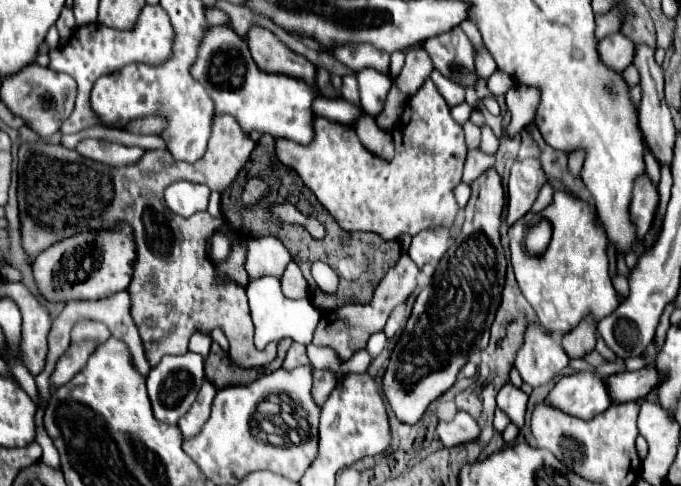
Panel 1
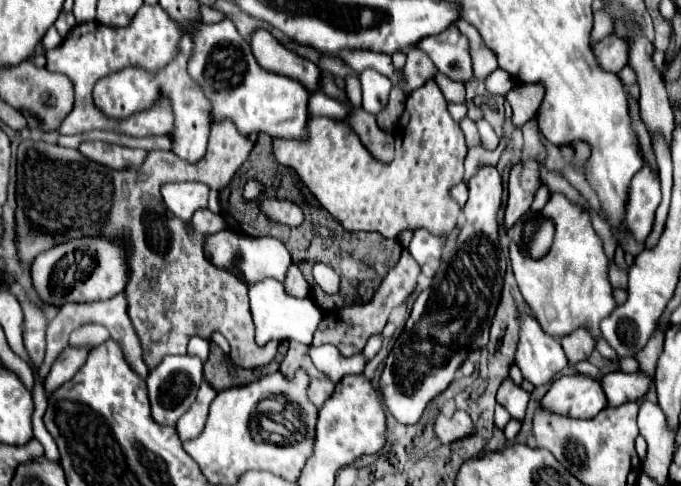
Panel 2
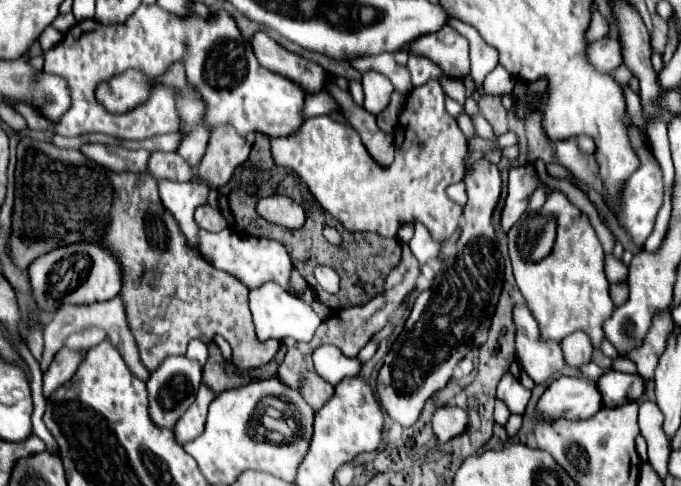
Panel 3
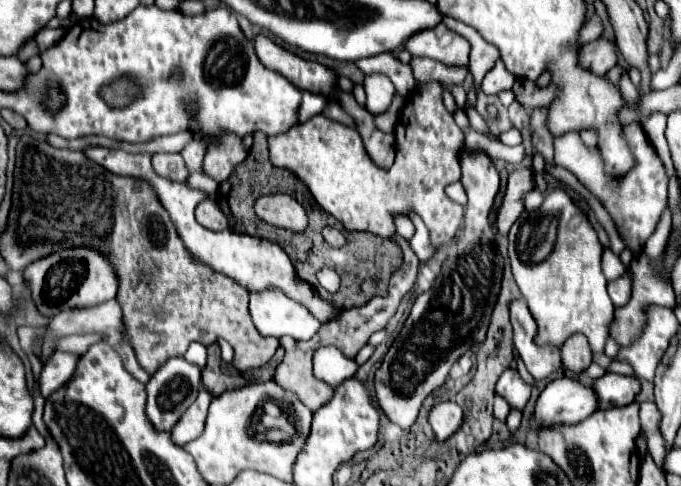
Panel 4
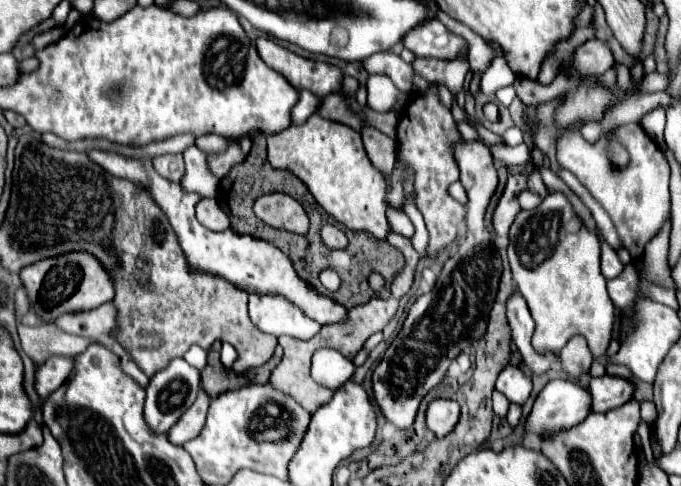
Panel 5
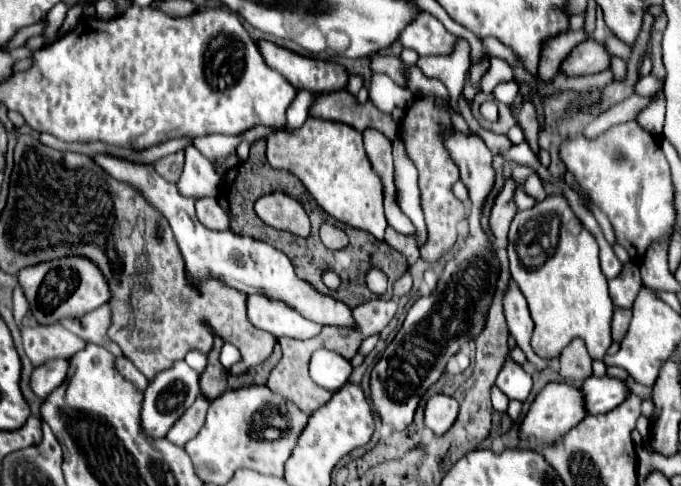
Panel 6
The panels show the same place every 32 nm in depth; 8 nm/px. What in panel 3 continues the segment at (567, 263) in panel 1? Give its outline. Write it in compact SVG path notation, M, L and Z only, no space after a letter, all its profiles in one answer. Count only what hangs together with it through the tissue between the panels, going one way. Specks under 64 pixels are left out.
M560 190L548 192L546 204L540 210L542 216L554 216L558 222L558 234L552 252L540 260L532 262L530 254L536 244L538 234L528 234L524 222L518 222L508 232L508 250L512 260L512 270L516 284L540 326L544 340L562 342L564 336L570 336L576 330L582 330L590 336L592 346L598 350L604 336L604 320L612 316L614 304L608 294L608 280L604 276L604 250L594 228L588 222L588 216L582 214Z

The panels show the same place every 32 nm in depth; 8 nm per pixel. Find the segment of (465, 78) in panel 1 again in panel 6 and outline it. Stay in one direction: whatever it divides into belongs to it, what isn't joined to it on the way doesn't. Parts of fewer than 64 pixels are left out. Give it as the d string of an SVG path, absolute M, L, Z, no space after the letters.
M420 12L404 32L400 32L400 44L404 48L416 50L420 56L434 56L434 54L448 54L454 46L454 36L446 32L446 28L430 14Z

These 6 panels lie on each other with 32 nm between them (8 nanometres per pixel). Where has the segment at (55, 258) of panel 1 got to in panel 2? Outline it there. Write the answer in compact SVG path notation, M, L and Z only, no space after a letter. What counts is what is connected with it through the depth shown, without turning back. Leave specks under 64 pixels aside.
M78 238L42 252L30 266L34 290L44 306L62 306L68 302L108 300L124 290L126 254L118 244L104 238Z

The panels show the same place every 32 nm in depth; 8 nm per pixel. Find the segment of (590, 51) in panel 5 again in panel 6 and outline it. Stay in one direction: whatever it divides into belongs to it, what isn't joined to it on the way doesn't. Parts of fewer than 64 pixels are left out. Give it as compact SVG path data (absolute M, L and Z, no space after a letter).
M584 40L572 52L562 60L560 72L564 76L584 76L584 74L596 74L610 68L610 54L606 48L594 40Z

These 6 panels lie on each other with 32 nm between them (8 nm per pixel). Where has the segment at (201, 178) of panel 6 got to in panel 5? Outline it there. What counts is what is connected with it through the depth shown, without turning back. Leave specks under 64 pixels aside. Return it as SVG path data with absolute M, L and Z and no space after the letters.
M188 146L184 150L184 162L186 162L186 172L184 178L180 180L184 192L196 192L204 198L214 198L220 180L210 172L204 152L200 152L196 146Z

